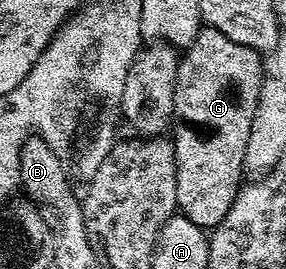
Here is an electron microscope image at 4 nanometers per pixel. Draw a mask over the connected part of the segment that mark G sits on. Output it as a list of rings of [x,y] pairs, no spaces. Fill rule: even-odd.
[[[208,25],[202,26],[196,37],[193,38],[193,43],[189,47],[184,48],[183,54],[180,56],[177,65],[177,76],[173,82],[173,119],[175,122],[171,127],[173,152],[175,153],[175,165],[177,166],[175,197],[177,198],[177,211],[202,229],[212,229],[220,225],[223,217],[227,217],[227,213],[235,201],[238,190],[242,186],[243,178],[241,179],[241,175],[244,176],[246,174],[245,154],[247,153],[247,137],[251,137],[251,121],[255,117],[255,109],[259,105],[259,89],[261,88],[262,74],[262,52],[251,49],[247,45],[239,45],[239,41],[231,41],[231,37],[219,33],[215,28]]]

